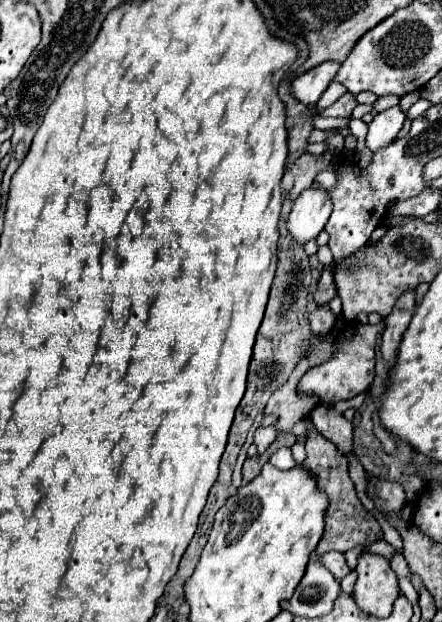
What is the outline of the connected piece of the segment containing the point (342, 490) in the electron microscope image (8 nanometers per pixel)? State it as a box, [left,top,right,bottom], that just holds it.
[303,427,383,557]

